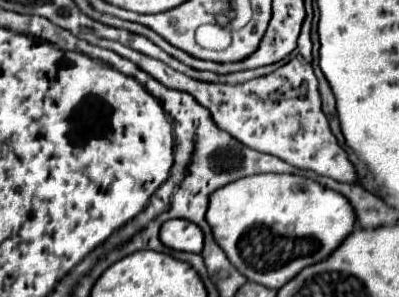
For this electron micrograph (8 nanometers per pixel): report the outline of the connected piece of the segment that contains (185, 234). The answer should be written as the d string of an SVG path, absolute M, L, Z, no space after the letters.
M167 220L161 226L161 234L159 234L161 242L173 250L181 250L181 252L195 252L199 254L203 250L203 230L189 222L189 220Z

